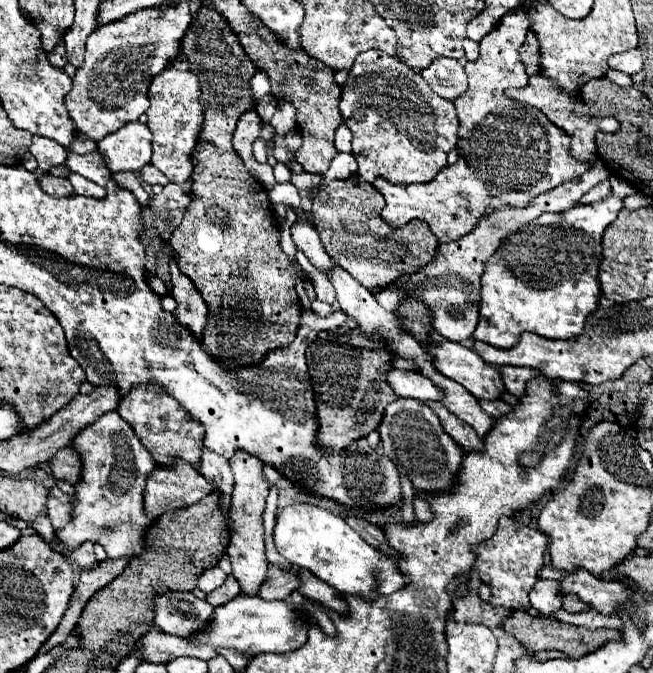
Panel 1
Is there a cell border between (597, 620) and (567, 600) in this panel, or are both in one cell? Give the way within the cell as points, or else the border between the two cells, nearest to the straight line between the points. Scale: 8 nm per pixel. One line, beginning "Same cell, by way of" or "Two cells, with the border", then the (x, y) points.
Two cells, with the border (562, 608), (568, 611), (568, 613), (581, 613), (591, 608)

